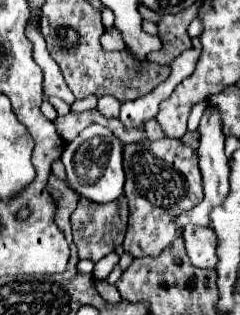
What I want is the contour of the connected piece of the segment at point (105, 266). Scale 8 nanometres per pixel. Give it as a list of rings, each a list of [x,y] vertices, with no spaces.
[[[114,251],[102,258],[94,266],[92,275],[95,279],[106,279],[113,270],[114,266],[119,263],[120,256]]]

